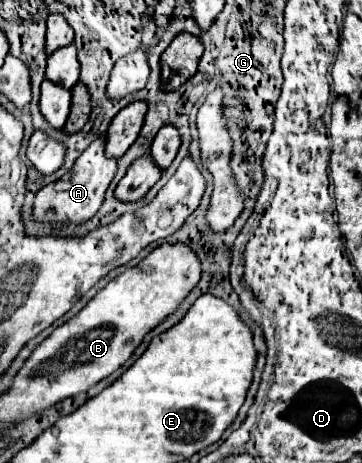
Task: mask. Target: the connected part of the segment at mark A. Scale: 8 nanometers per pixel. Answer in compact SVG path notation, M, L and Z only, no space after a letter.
M99 136L75 160L73 168L65 176L47 184L37 192L33 216L37 220L71 220L71 222L83 222L93 218L103 204L105 190L109 188L115 172L117 172L117 158L105 156L105 136Z

